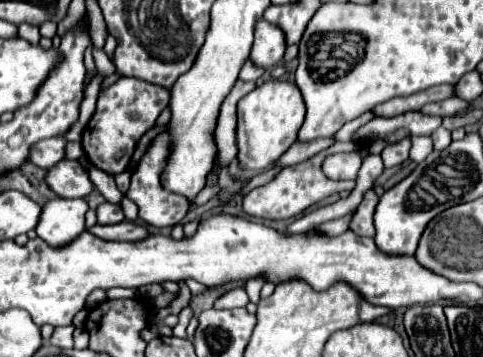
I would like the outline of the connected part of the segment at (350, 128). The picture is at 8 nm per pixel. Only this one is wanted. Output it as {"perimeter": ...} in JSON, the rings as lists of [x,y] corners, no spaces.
{"perimeter":[[[363,113],[361,117],[349,121],[341,131],[337,131],[337,133],[333,135],[333,141],[351,141],[351,135],[353,135],[365,121],[369,121],[369,119],[373,119],[373,117],[375,117],[373,113]]]}

